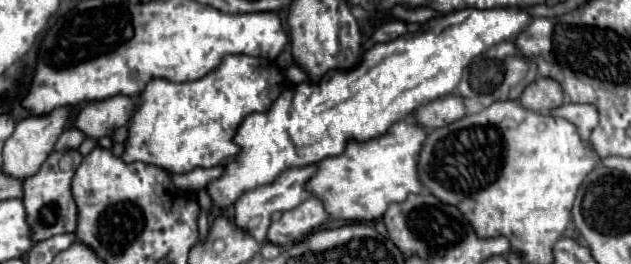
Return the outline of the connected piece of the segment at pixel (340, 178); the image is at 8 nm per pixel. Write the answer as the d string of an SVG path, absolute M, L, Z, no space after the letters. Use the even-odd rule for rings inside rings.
M401 120L393 124L393 128L389 128L385 136L379 136L377 140L367 140L365 144L349 144L349 148L345 148L341 156L331 156L321 160L319 162L321 172L313 176L313 184L309 184L309 188L313 188L315 196L321 196L321 200L325 200L325 208L329 208L329 214L333 218L353 220L353 222L379 220L391 202L403 202L409 194L419 194L423 190L423 184L417 176L417 162L419 162L419 154L423 150L425 138L427 138L427 132L421 124Z

